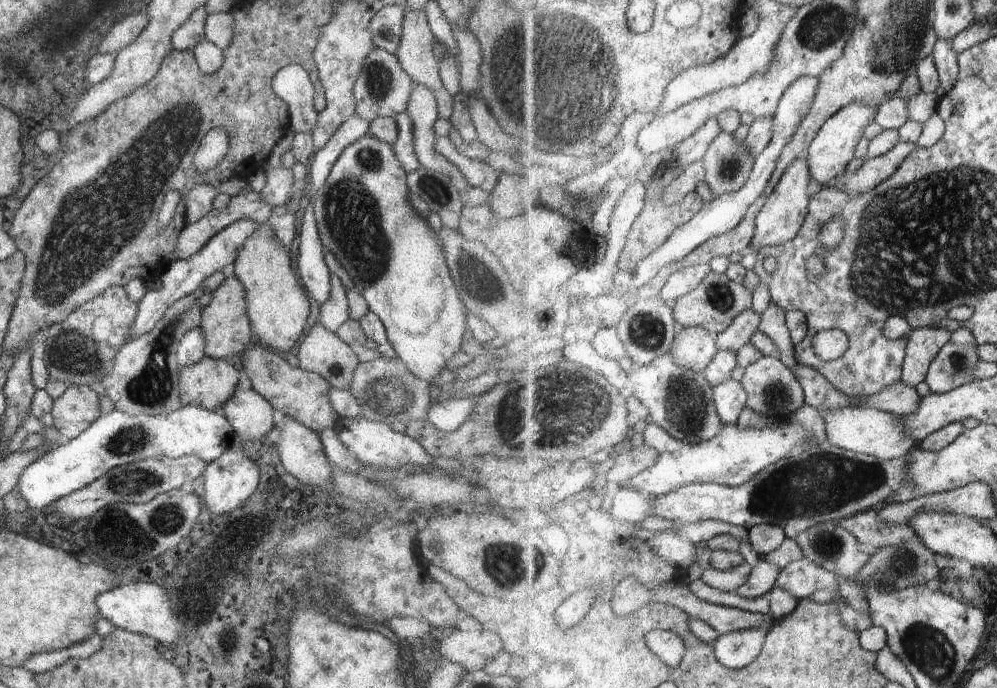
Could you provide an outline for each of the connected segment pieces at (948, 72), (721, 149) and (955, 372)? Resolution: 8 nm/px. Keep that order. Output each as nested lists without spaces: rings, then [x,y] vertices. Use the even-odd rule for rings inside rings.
[[[939,39],[933,56],[936,59],[941,76],[942,86],[940,86],[940,91],[944,94],[953,89],[959,80],[961,74],[959,54],[957,50],[954,50],[952,40]]]
[[[722,131],[705,154],[705,181],[717,198],[741,191],[750,180],[757,158],[748,143]]]
[[[950,341],[943,349],[938,358],[932,363],[927,376],[927,383],[932,393],[950,394],[966,384],[972,384],[978,378],[978,364],[981,363],[978,355],[977,344],[958,344]]]

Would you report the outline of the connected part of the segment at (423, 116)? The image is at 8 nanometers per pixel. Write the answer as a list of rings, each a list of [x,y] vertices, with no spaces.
[[[412,84],[410,100],[405,110],[414,124],[414,152],[421,166],[448,176],[460,193],[471,188],[457,166],[434,150],[436,134],[434,122],[439,119],[434,94],[422,84]]]

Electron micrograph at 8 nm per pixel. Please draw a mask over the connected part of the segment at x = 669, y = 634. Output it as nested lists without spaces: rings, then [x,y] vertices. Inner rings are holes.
[[[656,629],[656,632],[652,631],[649,633],[647,641],[650,644],[650,648],[666,664],[670,665],[673,669],[682,668],[688,647],[686,646],[686,642],[684,642],[681,631]]]

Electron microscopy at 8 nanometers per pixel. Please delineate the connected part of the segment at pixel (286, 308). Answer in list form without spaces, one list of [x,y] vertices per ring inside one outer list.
[[[262,223],[242,245],[234,262],[234,276],[246,290],[246,316],[254,337],[261,345],[283,356],[290,355],[290,348],[300,341],[310,314],[309,295],[296,278],[290,252],[291,249],[282,247],[280,240],[276,240],[272,228]]]

